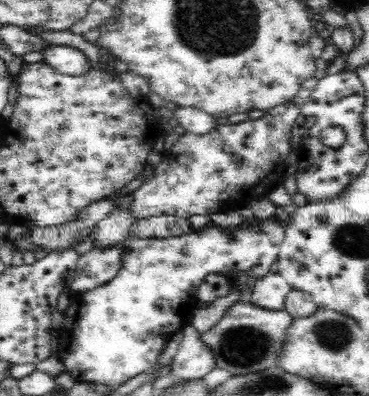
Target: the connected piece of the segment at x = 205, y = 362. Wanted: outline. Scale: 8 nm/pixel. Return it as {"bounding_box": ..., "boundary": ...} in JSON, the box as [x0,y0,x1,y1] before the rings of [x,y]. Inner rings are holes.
{"bounding_box":[170,321,217,380],"boundary":[[[188,321],[182,330],[175,356],[171,360],[170,376],[177,380],[203,379],[205,374],[217,368],[217,359],[211,347],[205,344]]]}

